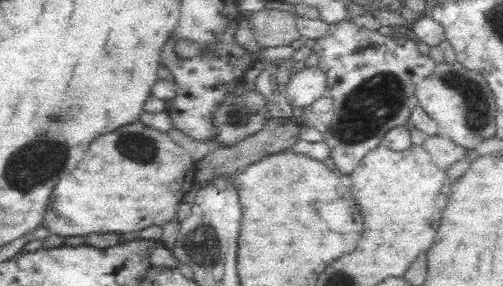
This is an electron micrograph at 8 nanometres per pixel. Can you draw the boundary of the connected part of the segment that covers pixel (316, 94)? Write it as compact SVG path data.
M305 67L293 73L286 89L286 98L293 108L311 107L327 93L325 75L316 67Z

